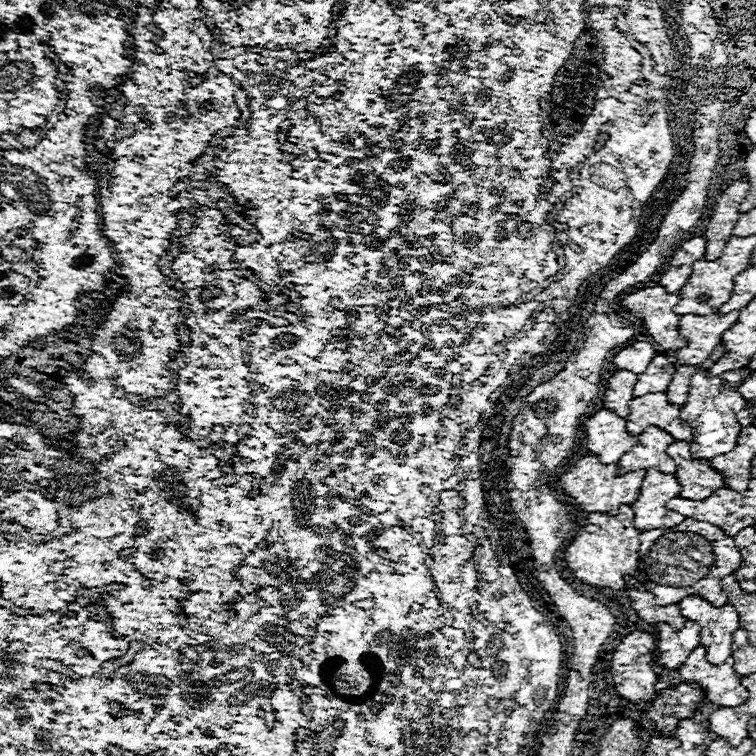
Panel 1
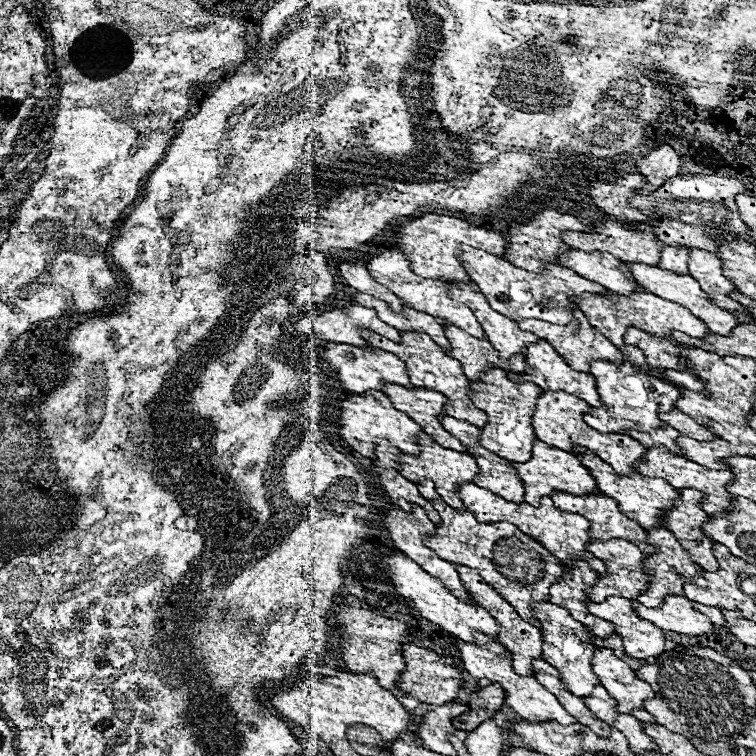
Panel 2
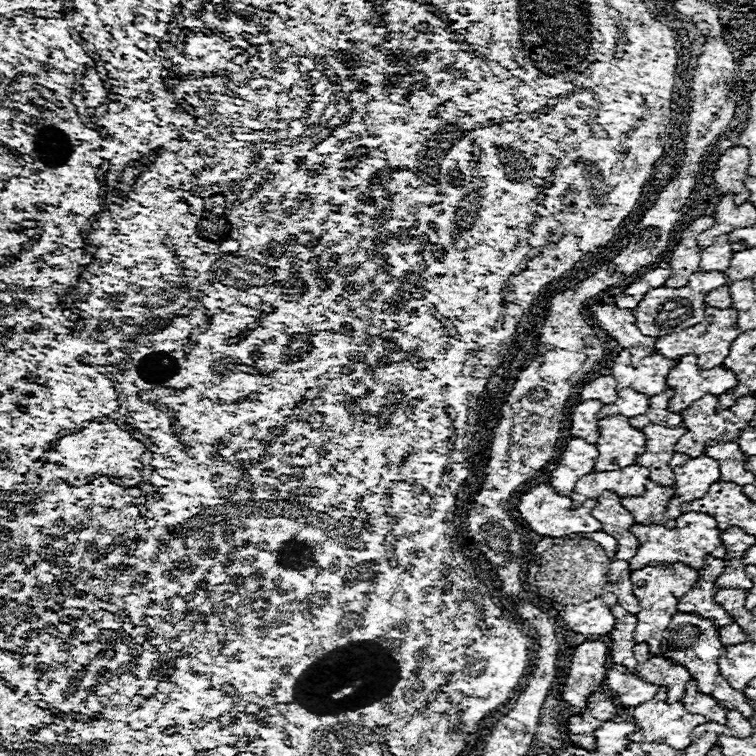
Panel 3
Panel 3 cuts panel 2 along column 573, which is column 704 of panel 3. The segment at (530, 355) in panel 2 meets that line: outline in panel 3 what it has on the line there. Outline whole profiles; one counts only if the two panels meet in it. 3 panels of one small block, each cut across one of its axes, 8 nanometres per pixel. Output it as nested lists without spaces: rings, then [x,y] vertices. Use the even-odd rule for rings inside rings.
[[[686,354],[678,360],[672,374],[668,376],[668,388],[674,388],[674,396],[668,404],[668,410],[680,414],[694,400],[702,398],[704,394],[722,394],[728,392],[738,384],[732,370],[726,366],[716,366],[712,370],[700,370],[696,356]]]

